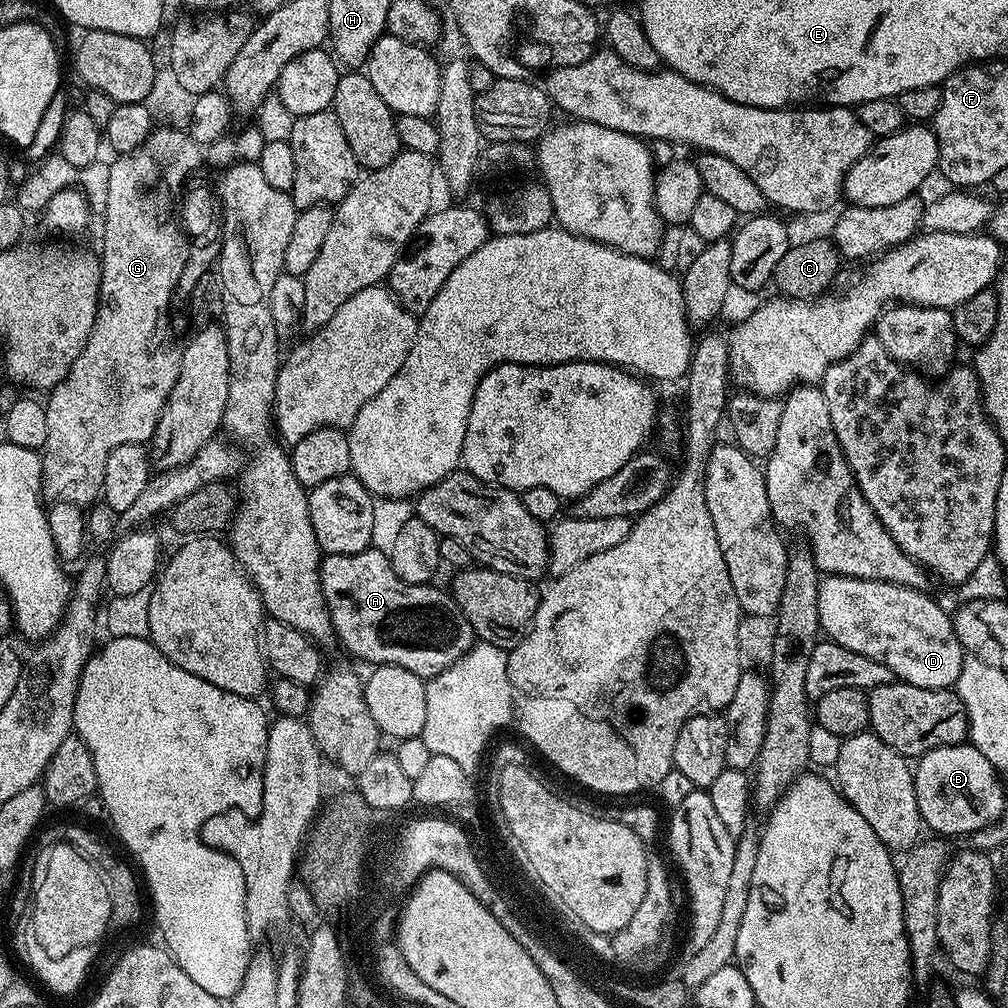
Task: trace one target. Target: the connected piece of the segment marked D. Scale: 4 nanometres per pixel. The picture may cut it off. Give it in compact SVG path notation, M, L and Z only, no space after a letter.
M825 575L818 590L820 627L823 635L833 644L854 650L854 654L866 654L866 658L874 658L874 662L882 662L882 666L889 668L897 681L919 688L951 689L958 678L960 667L964 665L966 653L958 642L952 616L944 613L943 606L931 600L928 594L918 588L907 588L890 582Z

